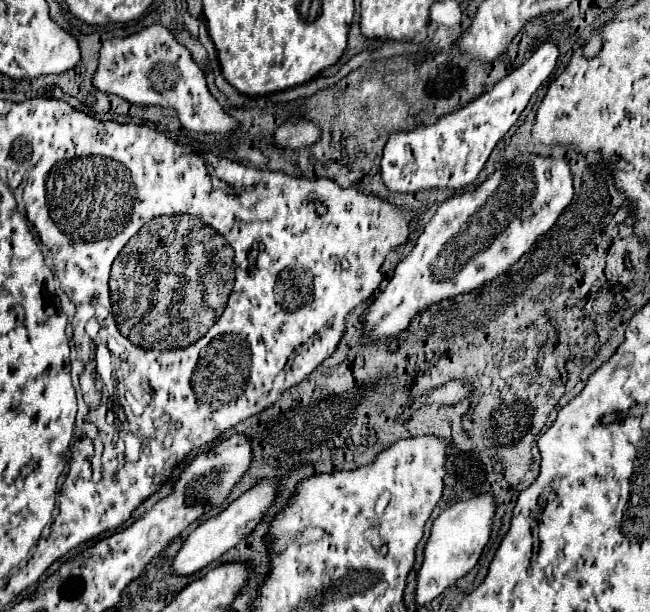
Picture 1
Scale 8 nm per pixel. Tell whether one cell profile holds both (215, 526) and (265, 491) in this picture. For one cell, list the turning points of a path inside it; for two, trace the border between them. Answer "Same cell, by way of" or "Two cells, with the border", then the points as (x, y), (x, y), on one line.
Same cell, by way of (242, 518)

